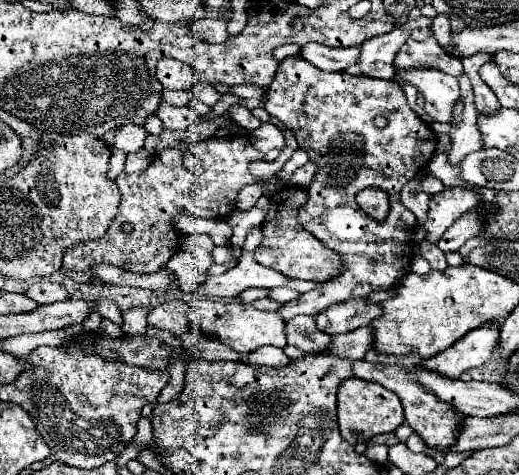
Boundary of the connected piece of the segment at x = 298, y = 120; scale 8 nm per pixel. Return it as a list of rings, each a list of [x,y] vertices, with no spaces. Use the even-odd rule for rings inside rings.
[[[291,56],[279,64],[279,70],[267,90],[265,108],[271,116],[279,118],[295,132],[299,146],[307,148],[311,160],[319,164],[319,170],[315,172],[315,178],[307,188],[307,202],[299,208],[299,224],[307,232],[311,232],[317,240],[321,240],[329,250],[335,250],[335,254],[339,254],[343,260],[343,270],[339,276],[325,280],[323,284],[319,284],[319,288],[301,294],[297,300],[283,304],[277,310],[277,314],[285,322],[297,314],[317,316],[331,304],[339,304],[351,298],[363,298],[371,292],[393,288],[397,280],[401,280],[411,272],[411,258],[413,258],[411,236],[413,236],[413,226],[417,228],[417,218],[413,216],[411,210],[407,210],[401,204],[399,194],[401,188],[407,182],[411,182],[417,176],[417,172],[429,164],[429,160],[435,154],[435,134],[409,108],[403,88],[391,80],[373,80],[367,76],[351,76],[347,72],[325,72],[309,64],[301,56]],[[375,116],[385,116],[389,124],[385,128],[377,128],[373,124]],[[371,186],[383,188],[391,196],[391,210],[383,222],[375,222],[373,218],[367,218],[367,214],[363,214],[363,210],[359,210],[359,204],[355,202],[355,194]]]

